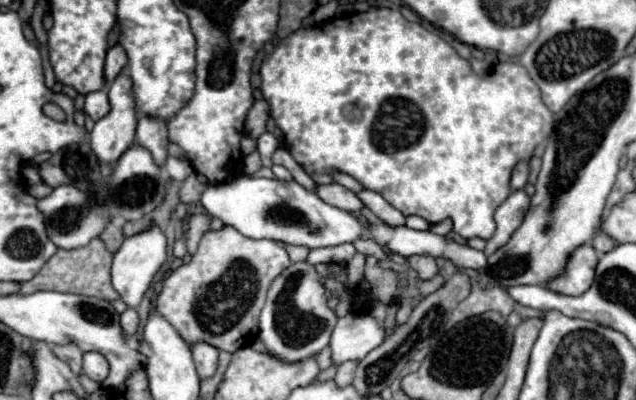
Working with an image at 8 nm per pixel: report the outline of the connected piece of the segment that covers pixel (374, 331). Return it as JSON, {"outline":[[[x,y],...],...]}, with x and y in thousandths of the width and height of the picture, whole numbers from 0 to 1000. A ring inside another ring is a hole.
{"outline":[[[546,785],[530,800],[520,835],[520,905],[564,905],[602,855],[605,825],[583,785]]]}

